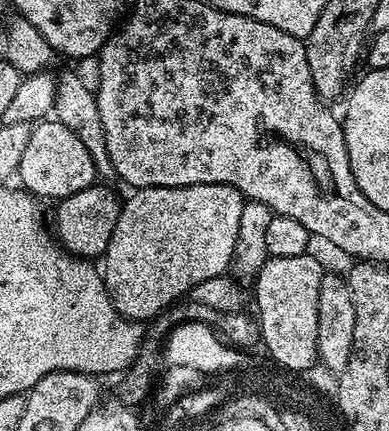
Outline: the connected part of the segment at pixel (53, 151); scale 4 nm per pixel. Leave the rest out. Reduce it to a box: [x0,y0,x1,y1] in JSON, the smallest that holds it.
[17,121,99,201]

